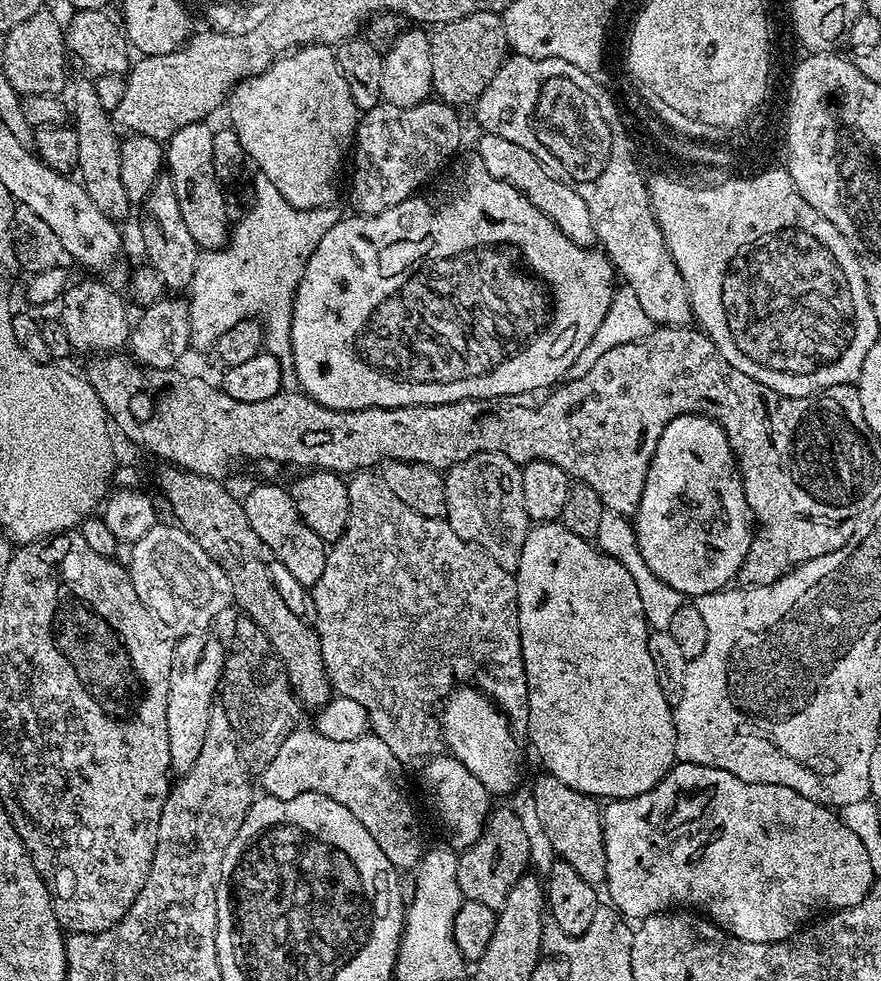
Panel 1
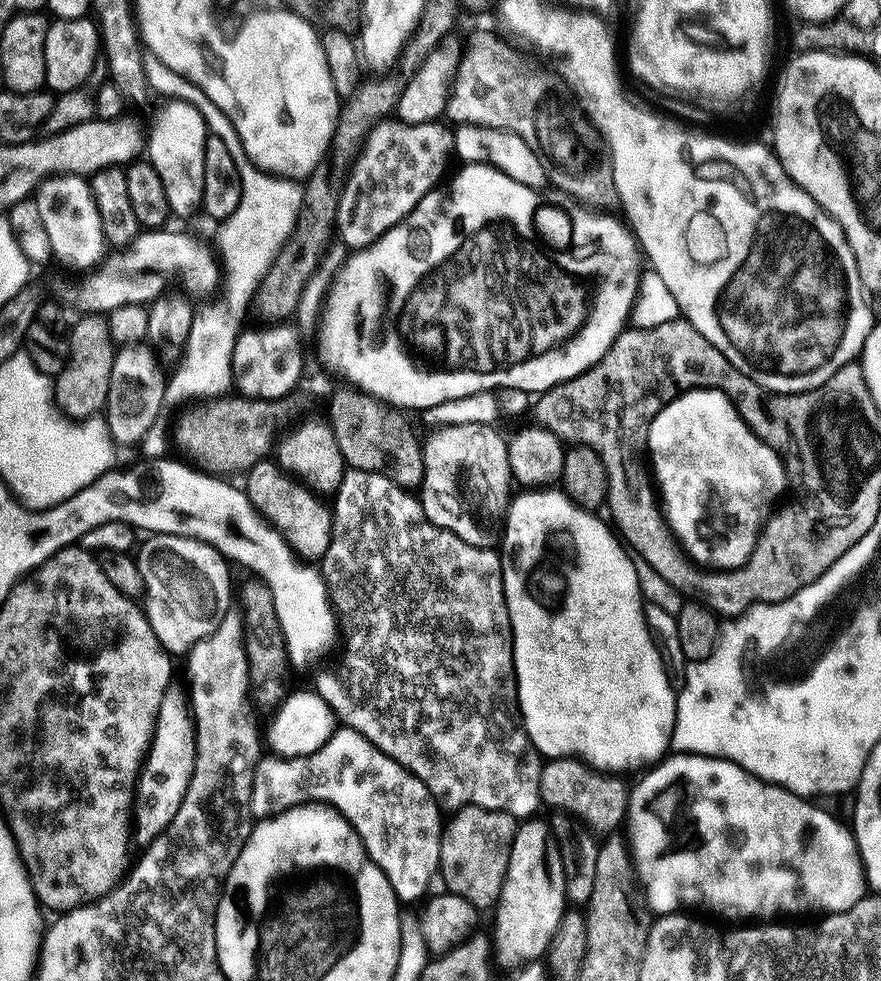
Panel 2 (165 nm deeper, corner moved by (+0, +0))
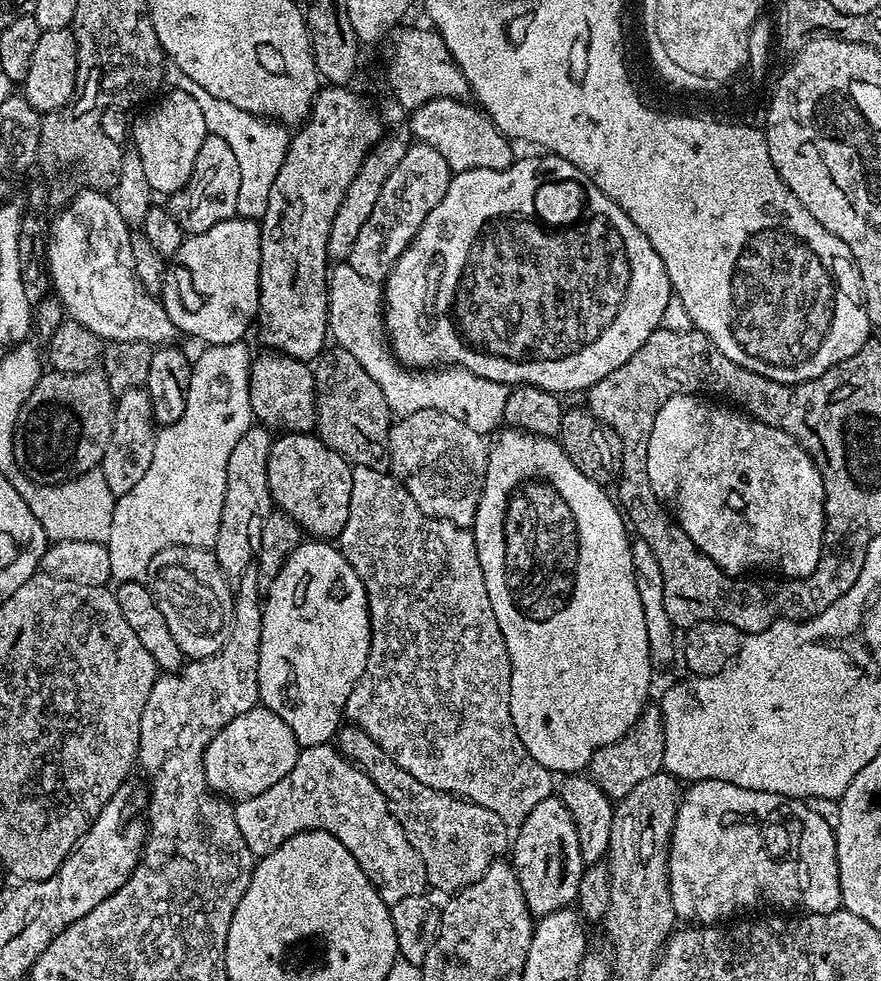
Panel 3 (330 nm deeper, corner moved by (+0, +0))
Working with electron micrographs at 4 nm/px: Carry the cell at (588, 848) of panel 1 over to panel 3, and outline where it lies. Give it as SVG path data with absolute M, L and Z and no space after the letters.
M645 707L643 714L636 720L635 728L629 730L620 740L595 749L590 756L590 775L594 783L615 802L626 798L638 782L658 774L664 767L666 754L666 734L664 733L664 718L659 707Z

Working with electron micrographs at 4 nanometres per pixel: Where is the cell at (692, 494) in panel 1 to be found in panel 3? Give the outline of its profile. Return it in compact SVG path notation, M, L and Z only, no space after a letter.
M696 394L671 396L654 418L654 430L650 430L650 450L646 454L646 470L650 474L650 486L654 486L654 494L672 513L672 519L690 538L690 542L694 542L694 546L698 546L698 550L709 556L722 571L729 574L748 574L744 572L751 568L777 568L781 577L802 580L818 566L820 552L824 549L824 479L809 458L807 450L794 438L790 438L790 434L777 428L768 428L765 424L755 424L747 415L731 407L709 402Z

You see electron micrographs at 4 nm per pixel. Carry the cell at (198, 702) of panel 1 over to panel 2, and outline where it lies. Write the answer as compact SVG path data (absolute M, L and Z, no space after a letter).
M170 686L162 698L162 706L156 719L156 735L144 758L144 767L136 779L136 795L134 807L130 815L130 836L140 846L147 846L161 836L174 822L174 814L178 814L178 806L182 806L182 798L186 798L186 790L190 786L190 778L194 774L196 761L196 728L192 725L192 716L187 697L176 686Z

